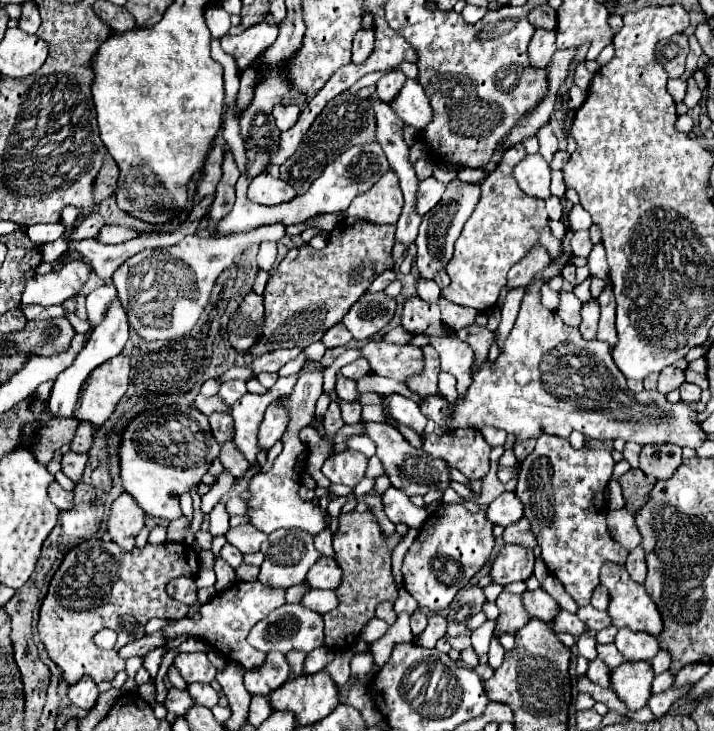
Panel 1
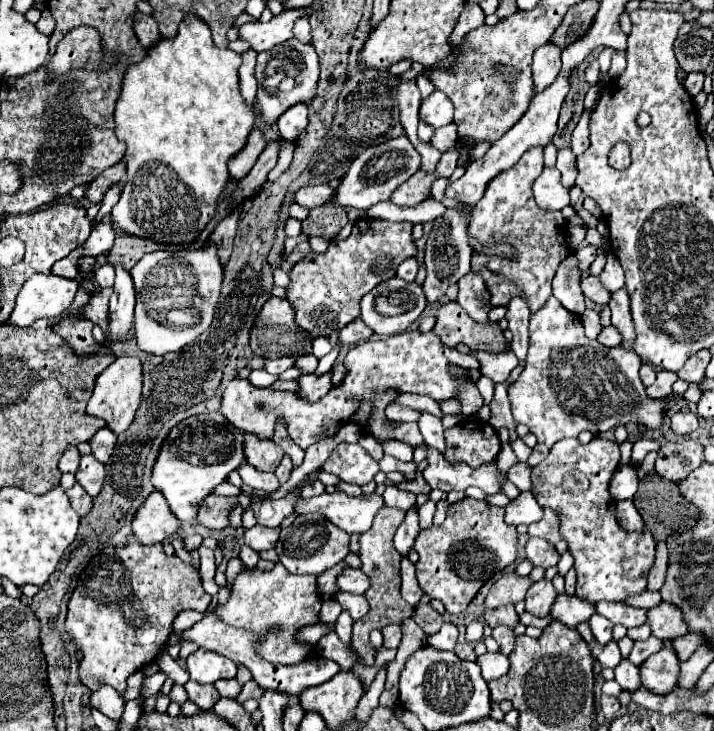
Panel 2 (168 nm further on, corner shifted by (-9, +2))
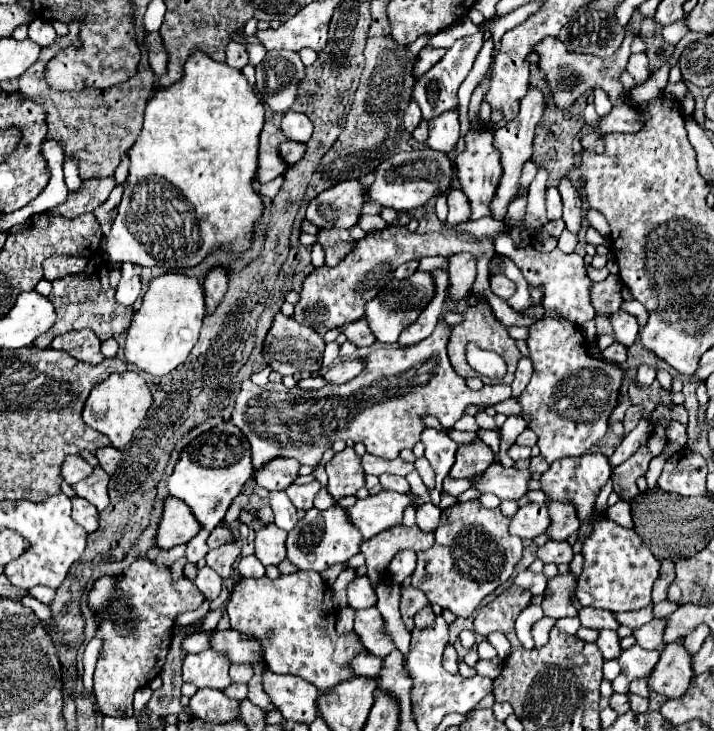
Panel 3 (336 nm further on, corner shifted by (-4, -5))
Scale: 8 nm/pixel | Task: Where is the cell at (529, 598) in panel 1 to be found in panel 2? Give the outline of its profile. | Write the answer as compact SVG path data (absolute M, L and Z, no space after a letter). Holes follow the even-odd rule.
M560 594L552 606L552 616L560 622L564 622L566 626L576 628L582 622L588 622L590 616L596 612L594 604L588 604L586 600L580 600L578 596L568 596L568 594Z

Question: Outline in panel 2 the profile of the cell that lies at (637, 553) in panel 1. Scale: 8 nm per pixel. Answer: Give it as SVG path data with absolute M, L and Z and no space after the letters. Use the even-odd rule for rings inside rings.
M666 544L656 546L656 562L654 568L648 576L648 590L660 590L664 580L666 580L666 570L668 570L668 548Z

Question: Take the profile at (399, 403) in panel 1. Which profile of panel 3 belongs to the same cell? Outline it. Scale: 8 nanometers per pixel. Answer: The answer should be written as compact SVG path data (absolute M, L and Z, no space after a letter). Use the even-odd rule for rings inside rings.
M425 429L421 433L421 443L425 445L425 457L429 459L433 471L435 471L437 487L441 489L441 483L449 475L449 469L455 461L457 443L453 439L449 439L443 431L437 431L437 429Z

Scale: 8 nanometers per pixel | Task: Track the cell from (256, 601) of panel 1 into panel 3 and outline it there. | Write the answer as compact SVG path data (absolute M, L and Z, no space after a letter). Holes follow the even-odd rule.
M297 571L291 575L281 575L279 579L269 579L269 577L261 577L261 579L249 579L249 577L235 577L233 579L233 589L231 589L231 601L227 605L227 615L231 619L231 629L241 631L245 635L267 635L267 631L271 633L271 643L267 643L267 651L265 651L265 663L267 667L271 667L271 671L275 673L289 673L289 675L299 675L311 683L315 683L315 687L319 687L319 691L327 691L331 687L335 687L337 683L351 679L351 671L347 671L347 659L365 651L363 645L357 641L357 633L351 631L347 635L339 635L335 631L335 617L337 613L333 613L333 603L331 603L331 587L321 579L321 575L315 575L313 571Z

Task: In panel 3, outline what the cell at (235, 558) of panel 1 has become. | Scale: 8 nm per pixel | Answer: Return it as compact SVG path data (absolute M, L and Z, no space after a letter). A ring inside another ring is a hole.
M255 555L241 557L237 569L239 569L239 573L241 573L243 577L263 577L263 575L265 575L265 567L257 561Z

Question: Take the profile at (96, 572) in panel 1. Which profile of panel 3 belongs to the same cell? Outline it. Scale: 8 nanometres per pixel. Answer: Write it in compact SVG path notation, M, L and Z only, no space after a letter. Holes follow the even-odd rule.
M137 557L125 575L101 575L93 589L87 593L87 607L103 617L105 621L97 623L97 633L103 639L103 647L99 651L97 667L95 667L95 703L101 713L115 715L115 711L131 711L133 709L133 693L137 687L147 685L153 677L161 673L165 657L169 653L169 645L173 639L175 617L185 611L195 611L205 601L205 595L195 587L195 583L187 577L177 581L171 579L171 569L167 565L157 565L147 557Z

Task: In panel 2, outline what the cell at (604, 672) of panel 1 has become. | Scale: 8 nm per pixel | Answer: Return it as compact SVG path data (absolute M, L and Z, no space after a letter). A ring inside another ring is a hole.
M622 660L622 662L614 668L614 672L616 672L616 678L614 678L614 680L616 680L622 688L626 688L626 690L636 690L636 688L642 688L640 668L638 668L638 666L634 666L632 662Z

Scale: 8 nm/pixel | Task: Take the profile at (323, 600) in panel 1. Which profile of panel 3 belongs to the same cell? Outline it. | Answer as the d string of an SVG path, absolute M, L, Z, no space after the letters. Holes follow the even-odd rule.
M377 607L371 609L357 609L355 611L355 633L361 637L361 643L377 657L387 657L395 645L393 641L383 635L383 617Z

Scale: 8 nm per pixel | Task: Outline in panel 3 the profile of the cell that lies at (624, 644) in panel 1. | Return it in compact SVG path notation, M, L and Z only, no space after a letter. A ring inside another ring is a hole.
M633 645L631 649L625 649L617 661L621 665L621 675L611 685L613 691L627 693L627 681L647 677L653 671L655 663L659 661L659 651L647 651L639 645Z

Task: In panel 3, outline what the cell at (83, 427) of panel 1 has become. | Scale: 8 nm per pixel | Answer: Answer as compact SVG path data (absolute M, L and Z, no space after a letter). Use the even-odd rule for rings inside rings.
M111 445L101 447L95 455L97 455L97 459L99 459L101 469L103 469L105 473L109 473L109 475L115 471L115 467L117 467L117 463L119 463L119 459L121 459L121 451L115 449L115 447L111 447Z

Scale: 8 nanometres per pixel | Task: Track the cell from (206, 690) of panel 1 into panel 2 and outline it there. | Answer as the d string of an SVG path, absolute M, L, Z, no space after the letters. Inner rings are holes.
M232 678L232 680L220 680L214 686L226 698L236 698L240 694L240 690L242 690L242 684L236 678Z

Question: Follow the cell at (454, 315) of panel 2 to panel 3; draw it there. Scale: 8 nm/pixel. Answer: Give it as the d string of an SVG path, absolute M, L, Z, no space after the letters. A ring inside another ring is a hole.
M489 305L471 307L471 309L463 311L463 321L461 321L459 325L453 325L453 327L451 327L451 337L449 337L449 343L447 343L447 353L449 353L449 361L451 361L453 369L455 369L461 377L479 377L479 379L483 379L483 383L487 383L487 385L497 383L497 379L479 375L479 373L475 373L475 369L469 367L469 363L467 363L467 359L465 359L465 353L467 353L467 345L469 345L469 343L475 343L475 345L481 347L481 349L499 353L499 355L505 359L505 363L507 363L507 373L505 373L505 377L499 379L499 381L503 381L503 383L511 383L511 381L513 381L513 373L515 373L515 367L517 367L517 361L519 361L519 355L521 355L521 353L519 353L519 349L515 347L515 339L509 337L507 327L501 325L501 323L493 317Z

